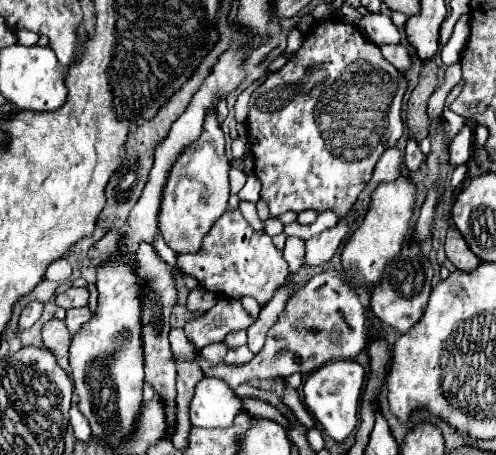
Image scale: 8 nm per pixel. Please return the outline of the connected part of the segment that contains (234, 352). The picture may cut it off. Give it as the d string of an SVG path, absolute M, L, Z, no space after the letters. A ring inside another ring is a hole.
M238 347L238 349L230 349L228 355L224 357L224 361L228 365L242 365L242 363L248 363L252 359L252 351L248 347Z

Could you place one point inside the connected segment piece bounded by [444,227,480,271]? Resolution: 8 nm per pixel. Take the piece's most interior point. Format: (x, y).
(457, 251)

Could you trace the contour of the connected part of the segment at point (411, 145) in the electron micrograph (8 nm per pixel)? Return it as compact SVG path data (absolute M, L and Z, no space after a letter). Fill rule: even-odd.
M408 139L408 145L406 145L406 151L404 151L404 165L408 167L408 171L418 171L420 165L424 161L424 155L418 147L418 143L414 139Z

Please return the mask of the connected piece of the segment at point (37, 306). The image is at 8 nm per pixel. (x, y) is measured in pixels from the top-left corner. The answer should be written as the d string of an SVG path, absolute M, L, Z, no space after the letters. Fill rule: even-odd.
M32 301L28 307L22 309L20 321L18 321L18 329L28 329L28 327L32 327L32 325L40 319L40 315L42 315L42 303Z

